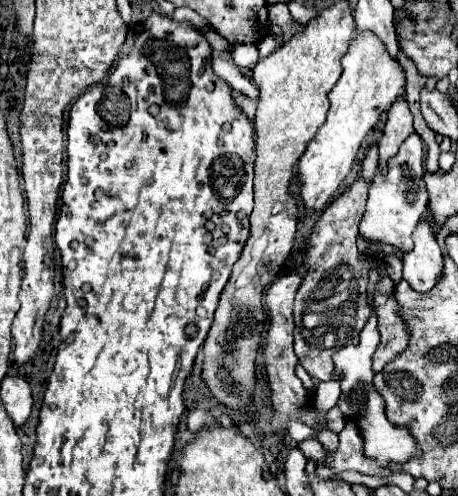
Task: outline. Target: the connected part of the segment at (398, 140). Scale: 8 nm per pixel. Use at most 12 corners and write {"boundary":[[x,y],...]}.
{"boundary":[[404,98],[388,110],[384,136],[378,144],[378,170],[396,156],[400,144],[414,132]]}

